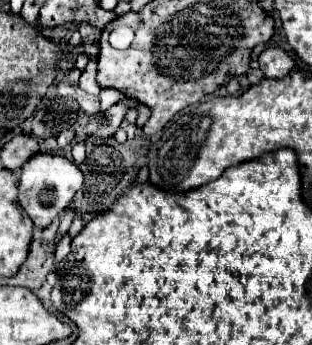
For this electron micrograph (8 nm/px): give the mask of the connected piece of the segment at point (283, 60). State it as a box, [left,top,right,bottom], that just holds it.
[258,47,296,79]

